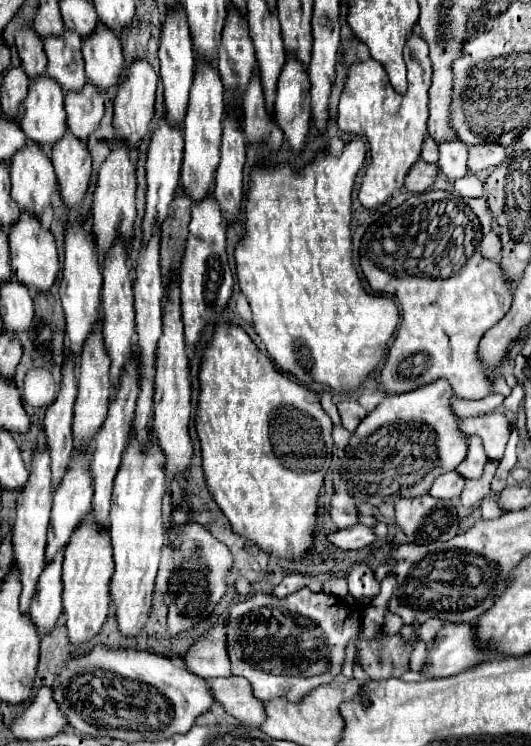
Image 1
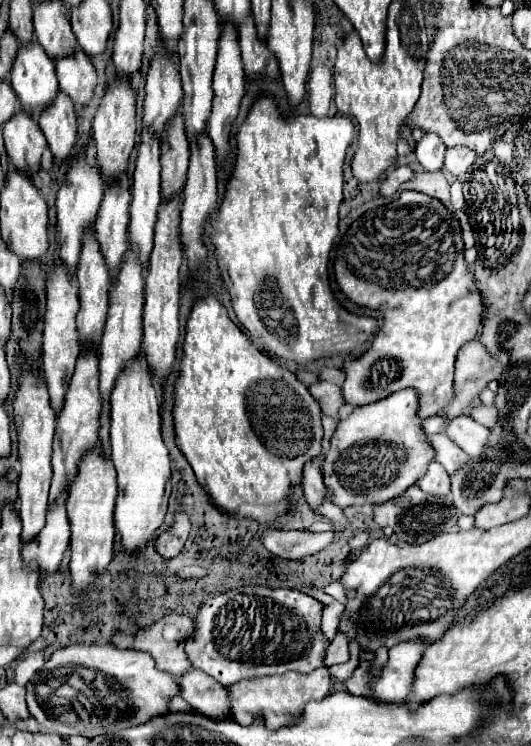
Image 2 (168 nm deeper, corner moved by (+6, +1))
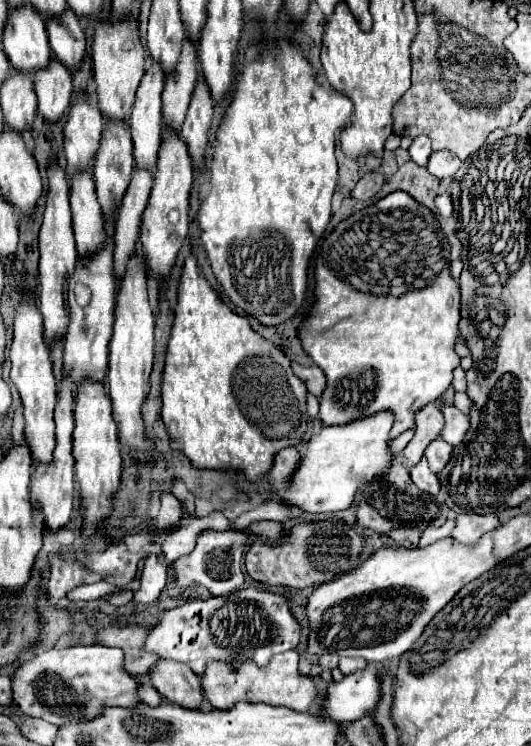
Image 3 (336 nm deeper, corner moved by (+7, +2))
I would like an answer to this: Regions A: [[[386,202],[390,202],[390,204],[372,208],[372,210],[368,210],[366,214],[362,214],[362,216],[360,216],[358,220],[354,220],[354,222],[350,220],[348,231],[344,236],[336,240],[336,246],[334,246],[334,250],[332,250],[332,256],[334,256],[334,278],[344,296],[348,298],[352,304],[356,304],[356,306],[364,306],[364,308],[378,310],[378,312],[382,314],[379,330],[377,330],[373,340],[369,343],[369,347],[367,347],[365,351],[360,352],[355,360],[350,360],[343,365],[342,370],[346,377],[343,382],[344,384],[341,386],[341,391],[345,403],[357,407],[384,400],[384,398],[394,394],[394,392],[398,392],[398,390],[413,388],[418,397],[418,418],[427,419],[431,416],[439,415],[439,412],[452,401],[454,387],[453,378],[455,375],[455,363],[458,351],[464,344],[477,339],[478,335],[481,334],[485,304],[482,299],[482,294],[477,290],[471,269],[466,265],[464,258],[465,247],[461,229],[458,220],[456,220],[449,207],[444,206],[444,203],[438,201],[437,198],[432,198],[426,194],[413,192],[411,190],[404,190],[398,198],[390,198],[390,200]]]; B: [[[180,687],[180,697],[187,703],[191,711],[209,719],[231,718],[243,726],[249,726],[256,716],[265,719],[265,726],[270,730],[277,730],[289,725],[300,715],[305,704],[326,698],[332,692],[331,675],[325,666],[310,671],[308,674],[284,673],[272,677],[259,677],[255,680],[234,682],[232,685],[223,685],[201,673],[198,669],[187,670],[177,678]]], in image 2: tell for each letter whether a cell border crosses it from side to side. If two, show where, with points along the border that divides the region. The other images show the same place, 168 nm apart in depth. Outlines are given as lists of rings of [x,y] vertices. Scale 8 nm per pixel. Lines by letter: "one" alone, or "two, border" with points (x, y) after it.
A: one
B: two, border (225, 685), (228, 701), (229, 717)

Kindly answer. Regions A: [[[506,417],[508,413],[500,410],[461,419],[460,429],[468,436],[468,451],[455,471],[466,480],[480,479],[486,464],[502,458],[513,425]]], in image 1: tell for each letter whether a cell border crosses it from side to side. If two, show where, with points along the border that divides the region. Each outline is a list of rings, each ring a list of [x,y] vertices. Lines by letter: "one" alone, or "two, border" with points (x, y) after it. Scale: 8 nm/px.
A: two, border (468, 436), (476, 435), (480, 439), (485, 454), (492, 461)

